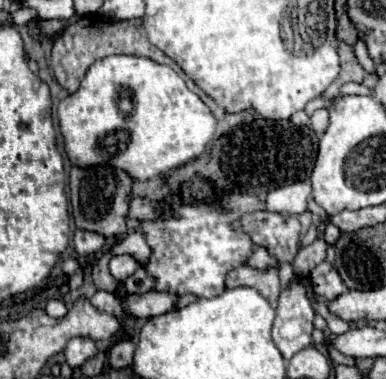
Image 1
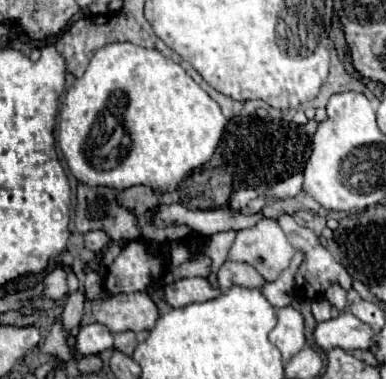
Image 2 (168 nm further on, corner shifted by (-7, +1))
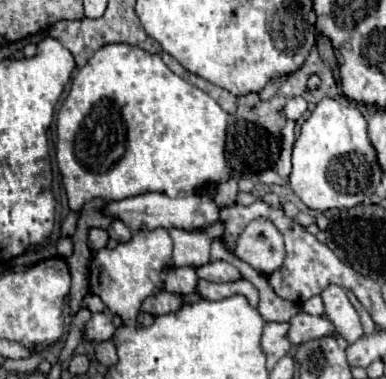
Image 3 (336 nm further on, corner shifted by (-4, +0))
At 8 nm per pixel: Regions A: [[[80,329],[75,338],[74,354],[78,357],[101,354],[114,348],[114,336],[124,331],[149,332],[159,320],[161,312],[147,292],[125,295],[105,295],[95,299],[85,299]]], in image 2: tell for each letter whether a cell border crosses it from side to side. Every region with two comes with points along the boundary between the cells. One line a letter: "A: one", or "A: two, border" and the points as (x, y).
A: two, border (80, 327), (90, 322), (99, 322), (113, 336)

